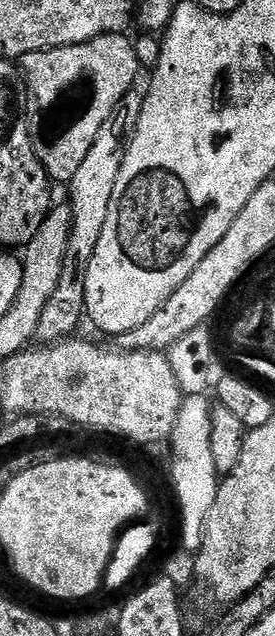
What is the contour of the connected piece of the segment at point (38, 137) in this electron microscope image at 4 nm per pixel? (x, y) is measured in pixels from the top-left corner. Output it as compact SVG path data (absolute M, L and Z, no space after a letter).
M101 34L90 42L31 52L20 59L19 69L32 102L27 110L31 144L35 148L35 156L39 156L54 183L73 181L75 172L79 172L79 164L83 164L87 152L91 152L91 144L95 144L95 136L99 136L99 128L103 128L107 116L115 112L115 104L123 100L127 91L134 89L136 82L133 81L141 70L141 62L137 59L136 48L127 39L125 34Z

